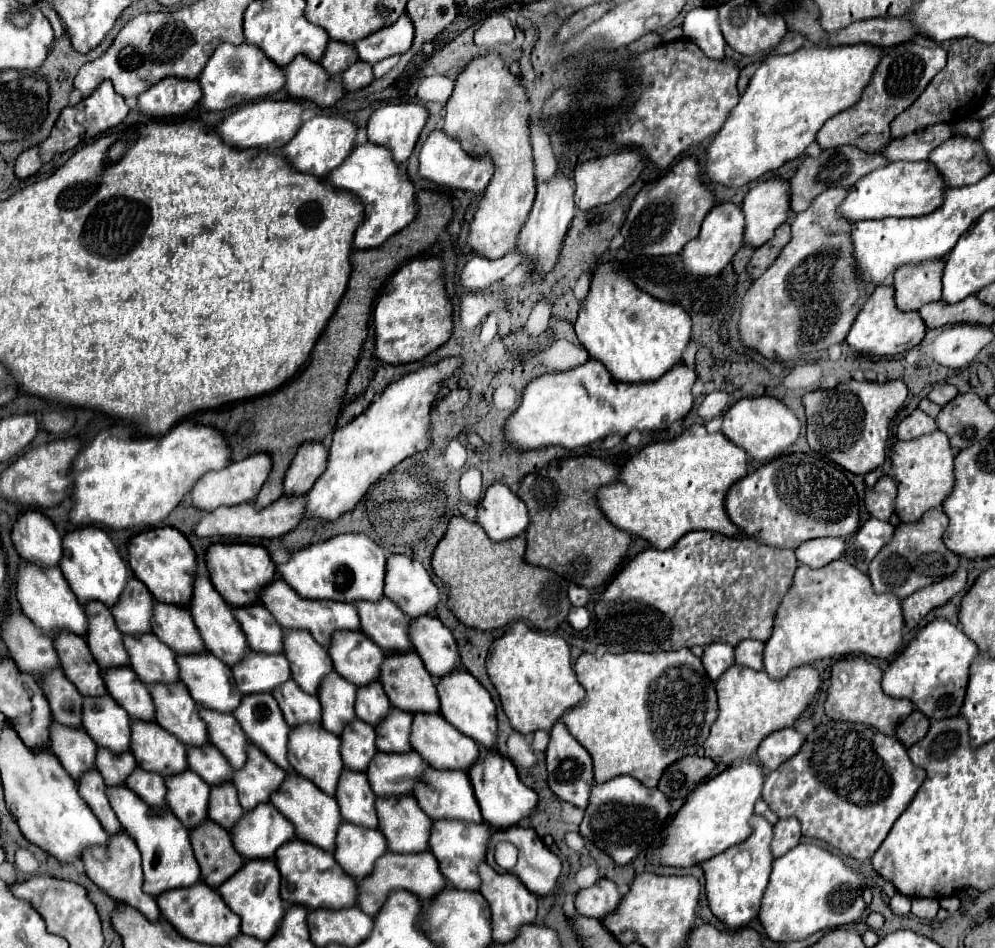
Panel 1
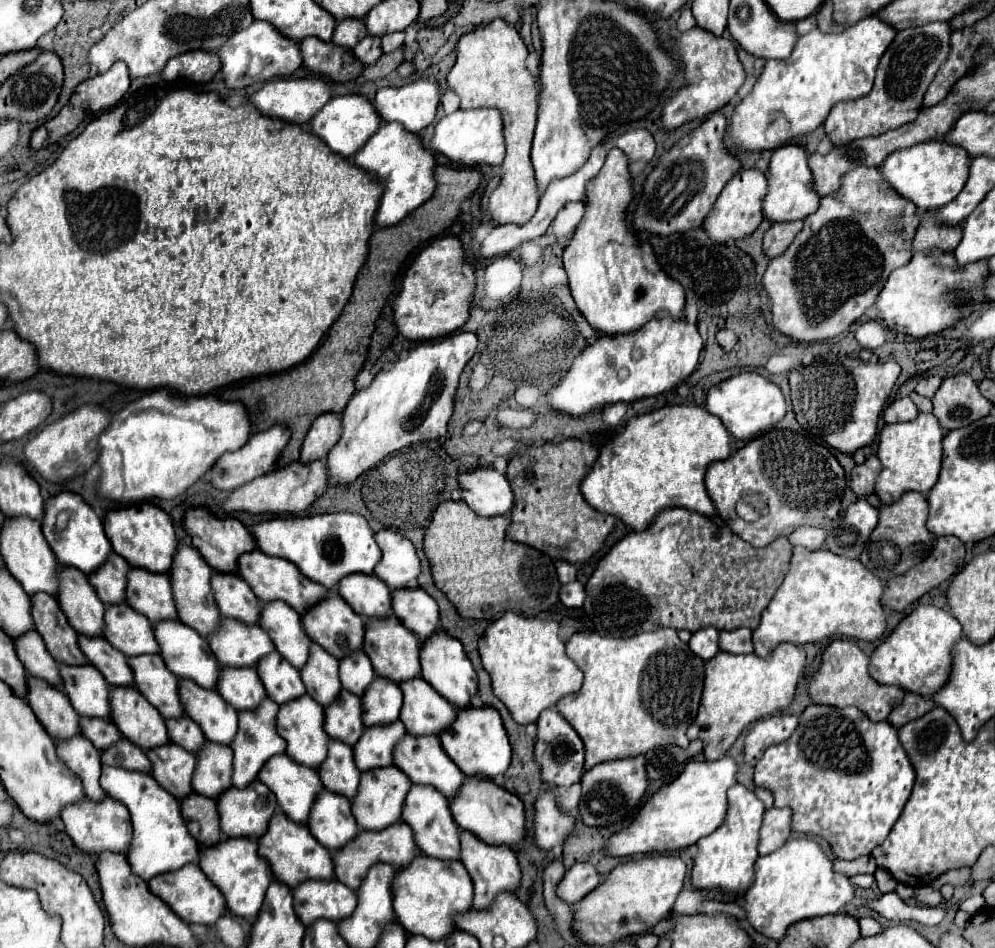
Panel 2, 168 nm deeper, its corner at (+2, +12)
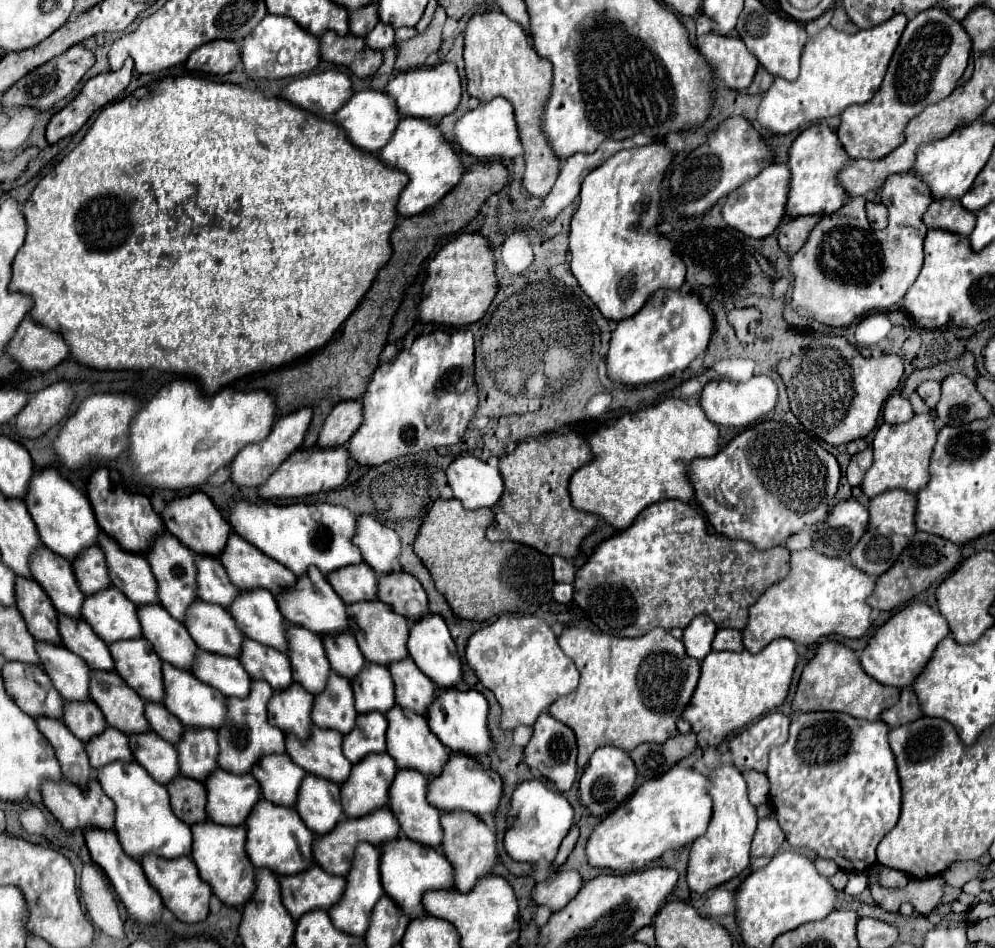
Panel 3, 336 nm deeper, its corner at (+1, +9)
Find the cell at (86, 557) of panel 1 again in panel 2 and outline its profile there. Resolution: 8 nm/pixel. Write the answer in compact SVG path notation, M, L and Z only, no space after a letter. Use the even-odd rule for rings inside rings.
M60 492L56 496L50 496L44 504L44 518L42 518L42 532L56 554L58 562L64 566L76 566L84 574L90 574L92 570L100 568L110 554L110 542L104 534L102 520L96 516L96 512L82 500L82 496L74 492Z

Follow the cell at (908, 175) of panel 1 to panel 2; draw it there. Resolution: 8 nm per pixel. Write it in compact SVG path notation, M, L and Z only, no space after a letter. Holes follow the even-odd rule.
M930 140L916 144L912 148L898 150L890 154L884 164L880 166L886 182L904 198L912 200L918 210L936 210L952 202L968 180L972 158L966 154L964 148L954 146L946 140Z

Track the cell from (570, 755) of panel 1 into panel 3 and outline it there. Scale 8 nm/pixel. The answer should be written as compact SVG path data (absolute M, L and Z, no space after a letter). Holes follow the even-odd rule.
M541 713L533 725L533 737L525 747L525 761L531 769L539 769L547 779L551 779L561 793L569 791L577 779L577 743L575 735L567 725L551 717L549 713Z

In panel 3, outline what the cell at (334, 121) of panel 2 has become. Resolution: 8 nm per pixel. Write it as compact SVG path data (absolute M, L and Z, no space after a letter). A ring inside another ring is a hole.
M361 91L355 93L335 115L333 121L347 133L347 139L361 151L365 153L377 153L381 149L381 145L385 145L389 141L389 137L393 135L397 123L399 123L399 113L395 103L385 97L385 93L381 91Z

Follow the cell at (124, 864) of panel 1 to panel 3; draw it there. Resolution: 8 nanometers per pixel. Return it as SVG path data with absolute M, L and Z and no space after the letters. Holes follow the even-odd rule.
M67 779L53 783L53 781L45 781L43 785L43 803L45 807L55 815L55 819L63 825L65 831L73 833L73 831L85 831L85 829L103 829L103 831L113 831L115 825L115 805L113 801L105 795L105 791L101 789L97 779L89 781L89 789L81 793L81 789L73 783L69 783Z

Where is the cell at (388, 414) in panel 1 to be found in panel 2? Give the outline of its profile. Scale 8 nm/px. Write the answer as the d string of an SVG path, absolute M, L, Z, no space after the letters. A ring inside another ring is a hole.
M456 332L434 342L418 344L404 360L396 360L388 370L380 370L372 384L358 390L342 412L344 432L328 454L330 476L338 484L354 482L394 450L444 436L454 412L460 374L474 356L476 346L476 334Z

